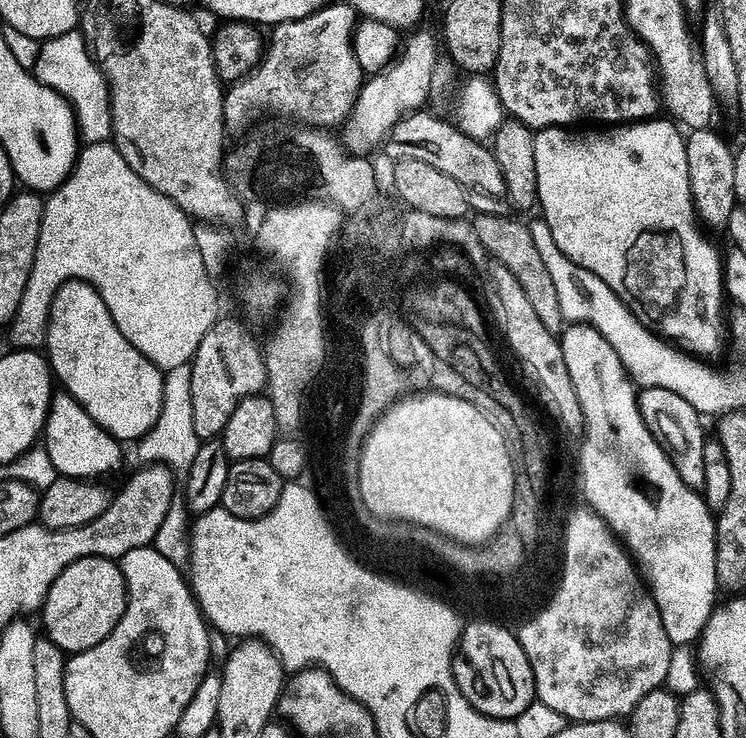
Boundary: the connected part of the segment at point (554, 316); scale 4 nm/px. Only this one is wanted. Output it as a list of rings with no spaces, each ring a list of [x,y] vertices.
[[[477,215],[474,220],[474,231],[491,259],[497,260],[514,278],[518,278],[518,286],[526,290],[526,298],[530,298],[530,306],[534,306],[534,314],[542,318],[542,326],[550,330],[550,334],[559,337],[566,327],[561,303],[558,302],[558,293],[550,272],[542,262],[541,252],[534,246],[534,238],[527,223],[519,224],[508,216]]]

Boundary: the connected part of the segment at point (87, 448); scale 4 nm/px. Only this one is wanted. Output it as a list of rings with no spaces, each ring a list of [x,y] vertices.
[[[67,394],[57,395],[53,399],[43,430],[42,444],[59,475],[69,480],[95,481],[100,478],[96,476],[108,476],[120,464],[121,445],[116,437],[100,428],[98,422],[94,422],[94,418],[82,410],[78,401]]]

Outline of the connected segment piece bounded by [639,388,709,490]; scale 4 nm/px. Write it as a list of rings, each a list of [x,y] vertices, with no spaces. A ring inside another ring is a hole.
[[[645,388],[639,393],[640,413],[654,438],[668,452],[674,462],[674,470],[686,486],[700,490],[706,482],[706,446],[709,437],[704,436],[702,415],[681,395],[662,388]]]

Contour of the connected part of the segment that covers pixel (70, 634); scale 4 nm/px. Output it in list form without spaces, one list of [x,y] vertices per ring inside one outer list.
[[[82,558],[56,579],[44,600],[45,633],[65,654],[86,652],[110,638],[118,622],[122,622],[127,605],[128,584],[119,563],[106,558]]]

